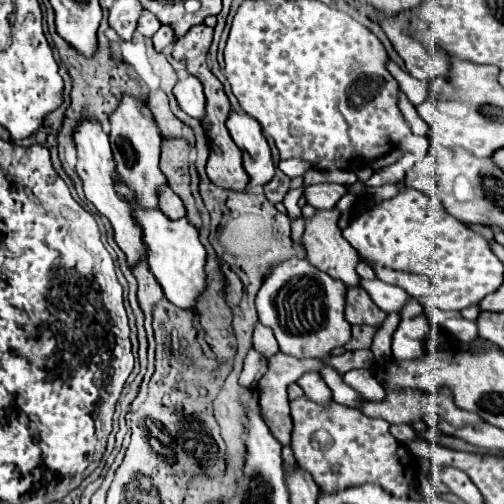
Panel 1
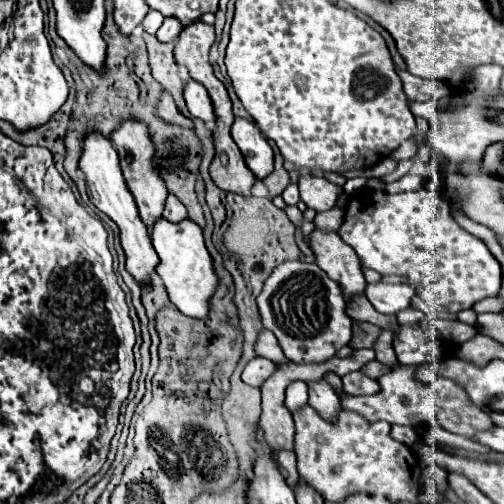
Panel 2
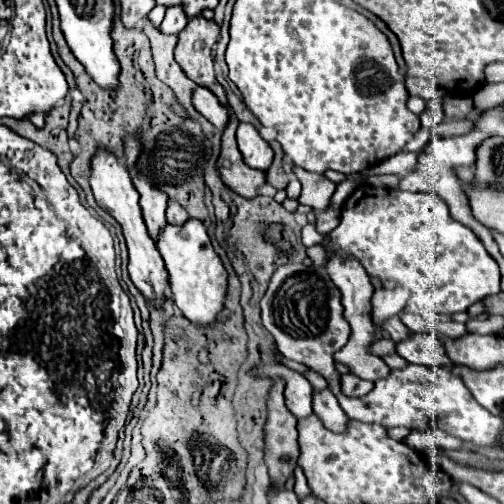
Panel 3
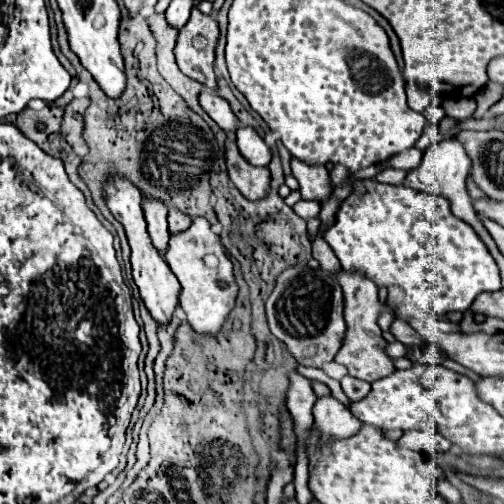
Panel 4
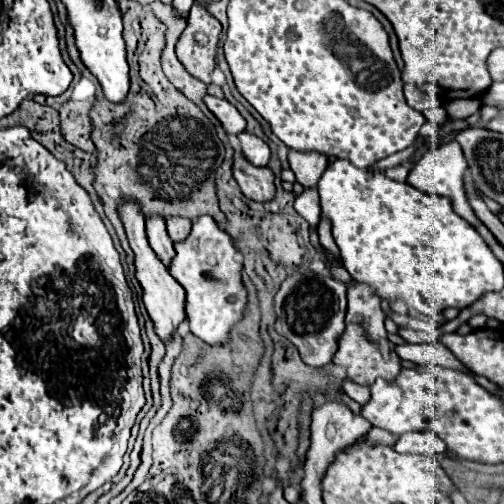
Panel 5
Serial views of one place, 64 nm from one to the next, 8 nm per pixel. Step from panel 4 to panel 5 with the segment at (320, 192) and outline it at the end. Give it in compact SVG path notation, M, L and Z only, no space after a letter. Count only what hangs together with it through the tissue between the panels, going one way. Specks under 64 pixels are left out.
M290 152L288 156L290 168L296 176L296 180L308 190L308 188L318 188L318 180L322 178L326 166L328 166L328 158L320 156L316 152L308 152L308 154L300 154L300 152Z

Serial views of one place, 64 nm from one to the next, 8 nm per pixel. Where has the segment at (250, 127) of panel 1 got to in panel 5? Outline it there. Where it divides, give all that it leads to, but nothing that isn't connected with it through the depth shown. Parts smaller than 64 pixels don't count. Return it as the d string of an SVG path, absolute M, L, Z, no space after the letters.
M244 130L244 132L238 134L238 140L240 140L240 146L242 146L242 154L254 166L266 166L268 164L270 148L268 148L268 144L262 138L258 138L258 136L254 136L254 134Z

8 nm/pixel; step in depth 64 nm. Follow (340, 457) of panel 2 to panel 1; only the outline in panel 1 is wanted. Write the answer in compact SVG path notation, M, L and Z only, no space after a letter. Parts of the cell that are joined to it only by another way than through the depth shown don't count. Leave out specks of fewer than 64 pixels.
M300 396L290 402L292 408L292 420L294 420L294 430L292 430L292 450L296 462L312 474L314 482L320 486L324 492L334 492L340 488L350 488L356 484L380 484L386 492L392 496L408 496L410 490L414 490L414 470L412 462L414 456L406 450L404 444L400 444L392 434L390 434L390 424L380 420L380 418L368 418L360 410L340 406L334 400L328 406L320 406L306 396Z

